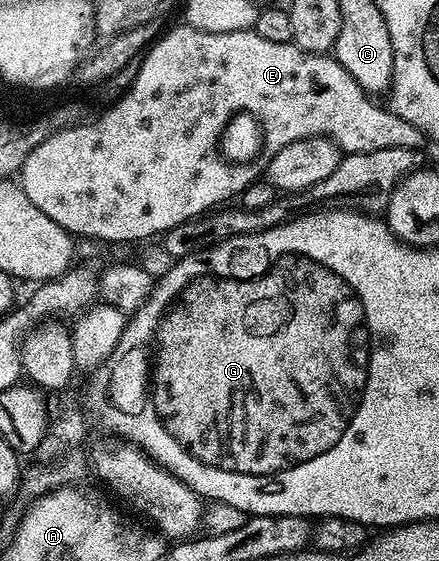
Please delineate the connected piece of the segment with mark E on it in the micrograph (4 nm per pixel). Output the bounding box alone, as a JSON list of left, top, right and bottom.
[19,26,423,244]

